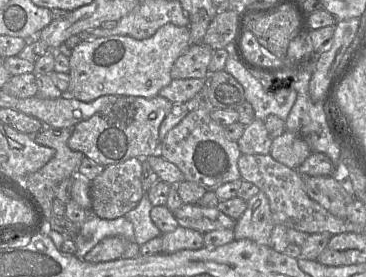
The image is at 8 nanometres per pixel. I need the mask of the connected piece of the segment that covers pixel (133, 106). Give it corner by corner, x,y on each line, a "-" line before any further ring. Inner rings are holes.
160,95
152,98
119,96
115,102
109,103
89,119
76,124
68,139
68,147
73,151
81,152
86,158
105,167
122,163
131,158
145,159
158,152
160,146
159,128
172,106
171,101

